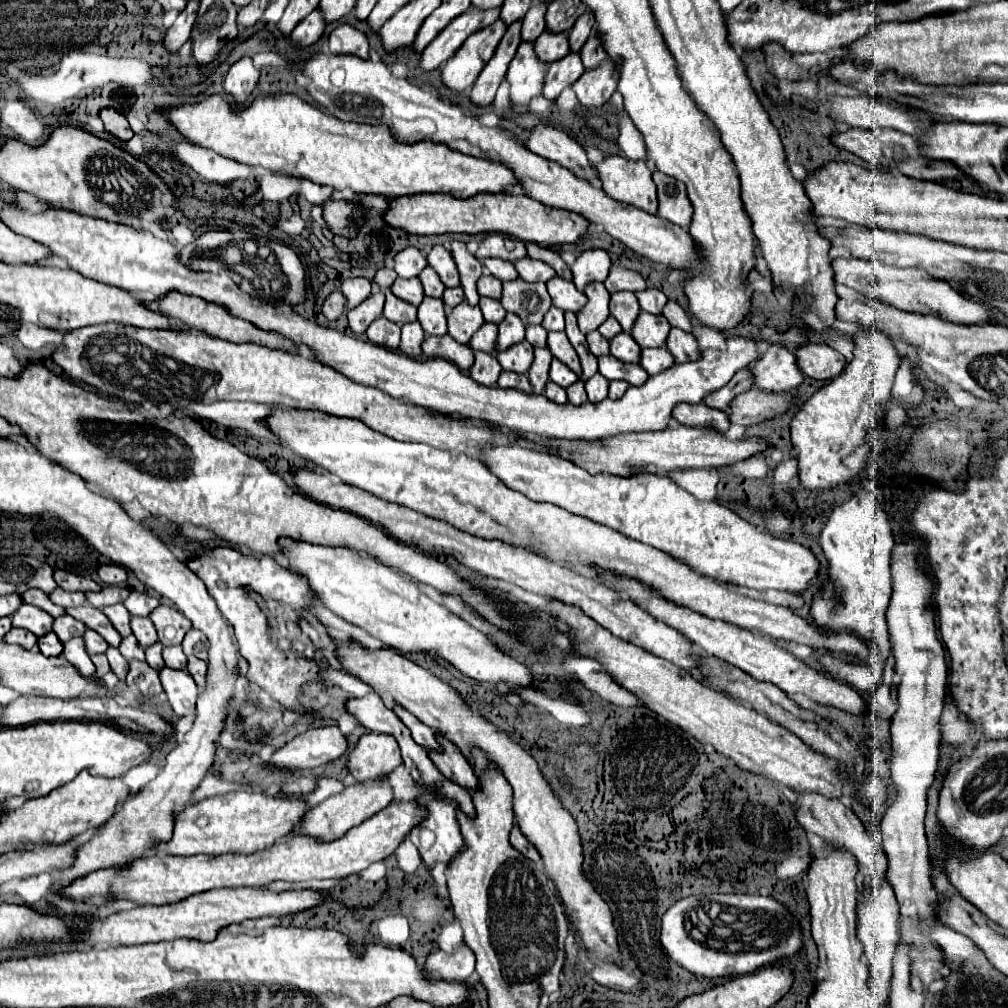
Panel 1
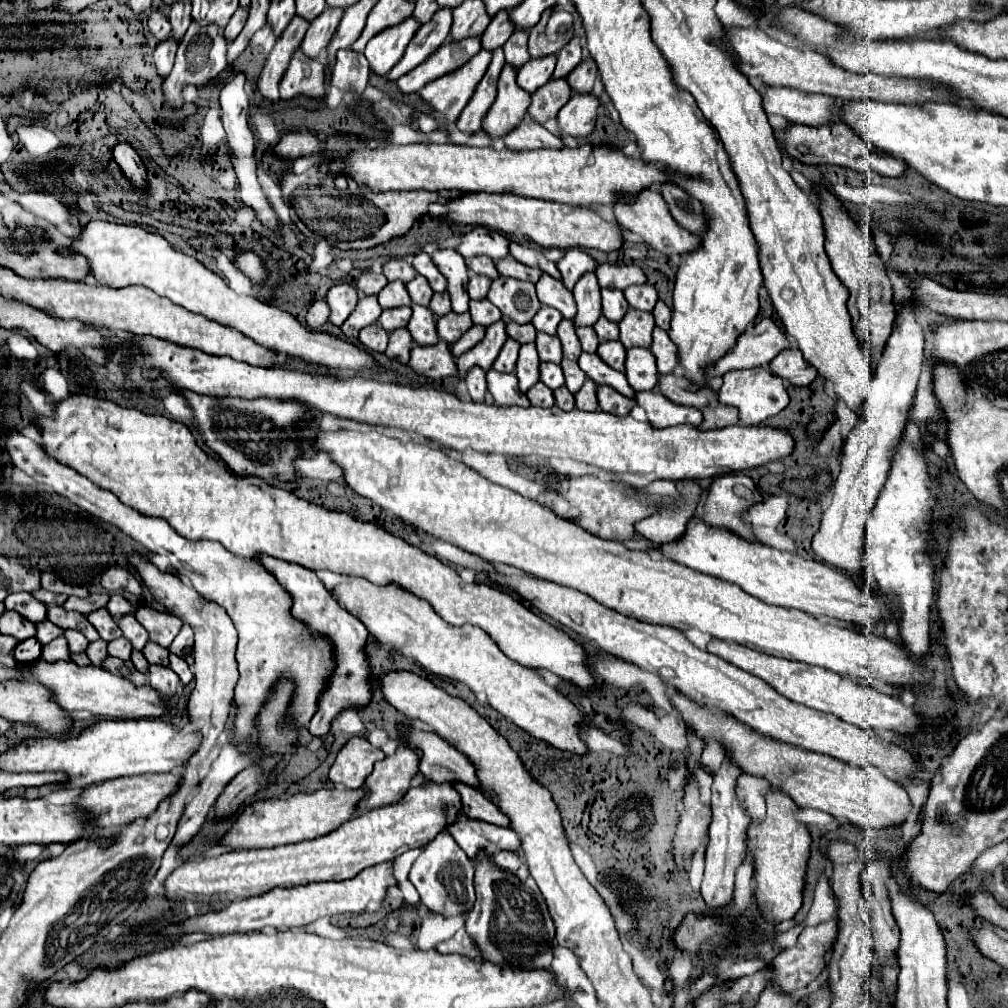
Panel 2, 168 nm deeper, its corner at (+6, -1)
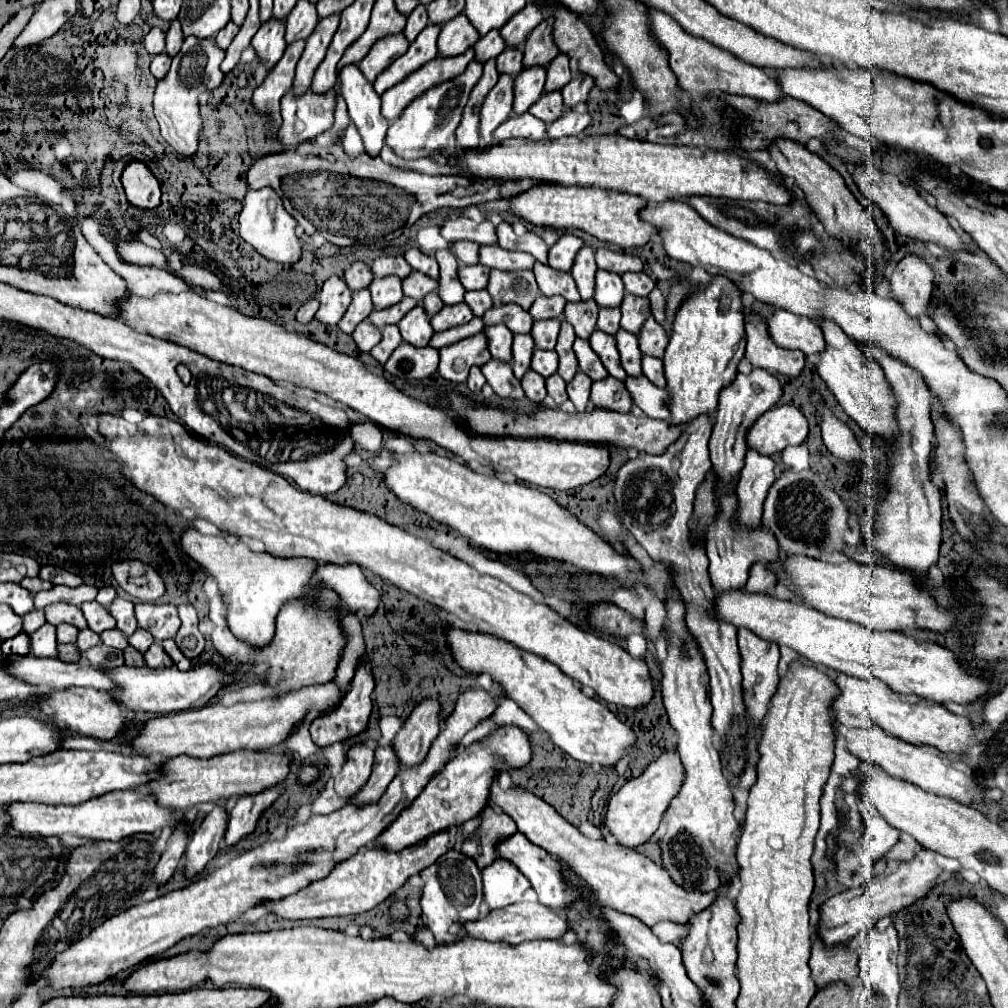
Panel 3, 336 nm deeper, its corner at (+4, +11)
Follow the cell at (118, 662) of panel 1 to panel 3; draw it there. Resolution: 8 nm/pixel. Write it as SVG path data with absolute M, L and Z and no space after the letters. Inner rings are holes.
M84 629L84 631L78 633L76 645L78 645L80 651L86 651L86 649L98 645L98 643L100 643L100 635L98 635L98 633L94 633L94 631L90 631L90 629Z

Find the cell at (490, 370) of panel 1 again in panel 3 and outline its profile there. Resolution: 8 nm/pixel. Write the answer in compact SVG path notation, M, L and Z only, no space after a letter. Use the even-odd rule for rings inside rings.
M472 367L470 369L470 375L468 375L468 387L470 387L470 391L474 391L474 393L480 393L482 391L482 387L484 387L484 375L482 375L482 371L480 371L480 367Z

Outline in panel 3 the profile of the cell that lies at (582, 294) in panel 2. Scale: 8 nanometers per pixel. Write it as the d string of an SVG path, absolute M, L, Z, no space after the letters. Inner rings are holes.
M582 247L580 253L576 255L576 261L574 261L574 267L572 267L572 277L578 285L578 291L580 291L580 297L584 301L592 299L594 297L594 275L596 275L598 267L594 263L594 251L590 247Z

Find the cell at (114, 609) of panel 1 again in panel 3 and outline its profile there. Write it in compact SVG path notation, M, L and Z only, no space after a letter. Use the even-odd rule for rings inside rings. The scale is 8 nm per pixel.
M88 601L80 609L82 609L82 613L84 613L86 621L88 621L88 627L94 633L102 633L106 629L114 629L116 627L116 621L112 619L112 615L108 615L108 609L104 609L100 603Z

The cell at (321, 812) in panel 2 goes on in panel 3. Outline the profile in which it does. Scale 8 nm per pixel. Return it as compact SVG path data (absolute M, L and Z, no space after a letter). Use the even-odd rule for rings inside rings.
M390 745L378 747L374 767L372 767L372 775L366 781L366 787L360 787L360 791L356 795L352 795L352 799L348 799L348 803L350 805L376 803L380 799L380 795L384 795L388 783L396 777L398 769L400 769L398 759L396 759L392 747Z

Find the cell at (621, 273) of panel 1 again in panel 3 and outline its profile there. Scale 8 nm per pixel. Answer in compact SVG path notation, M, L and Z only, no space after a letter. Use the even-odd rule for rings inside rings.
M606 247L596 251L596 265L598 265L598 269L612 271L612 273L618 273L618 275L622 275L626 271L642 271L642 267L644 267L640 257L616 253L616 251L610 251Z

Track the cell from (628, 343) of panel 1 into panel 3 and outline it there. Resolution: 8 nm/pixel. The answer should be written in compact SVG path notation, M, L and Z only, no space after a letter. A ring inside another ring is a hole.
M596 329L596 331L592 333L592 337L590 337L590 345L592 345L592 349L600 355L604 367L608 369L608 373L610 373L612 377L622 379L622 381L628 377L628 375L624 373L624 367L620 367L620 353L616 351L616 337L612 337L612 335Z

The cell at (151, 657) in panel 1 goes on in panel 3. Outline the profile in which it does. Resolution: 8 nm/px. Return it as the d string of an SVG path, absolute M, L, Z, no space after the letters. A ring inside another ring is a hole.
M134 647L124 649L124 659L126 659L126 665L130 665L130 667L144 667L144 655L140 651L136 651Z

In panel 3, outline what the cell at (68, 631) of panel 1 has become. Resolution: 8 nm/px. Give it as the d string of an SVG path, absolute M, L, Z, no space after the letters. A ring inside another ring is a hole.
M34 609L34 611L26 613L22 619L24 619L24 629L22 629L22 631L28 633L28 635L32 635L34 631L38 631L38 629L46 623L42 609Z

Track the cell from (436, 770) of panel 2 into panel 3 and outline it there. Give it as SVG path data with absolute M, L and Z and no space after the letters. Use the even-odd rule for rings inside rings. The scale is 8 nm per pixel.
M498 777L492 781L492 793L490 801L502 807L518 825L518 831L522 831L532 843L544 847L554 857L568 863L584 881L586 885L596 893L600 903L606 907L612 907L616 911L628 913L644 921L646 925L654 925L658 921L672 921L672 923L688 923L688 917L692 911L702 911L708 907L708 903L714 901L714 891L688 891L686 887L680 887L678 883L672 883L672 877L664 867L658 867L648 857L636 853L630 847L620 847L614 841L598 839L592 841L584 837L574 825L570 825L558 811L554 811L546 801L536 797L534 793L526 791L520 785L512 785L510 789L500 789Z

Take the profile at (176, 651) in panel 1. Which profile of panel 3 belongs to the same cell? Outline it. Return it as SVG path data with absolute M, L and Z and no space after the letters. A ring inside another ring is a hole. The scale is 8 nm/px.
M138 629L132 637L128 637L128 643L132 645L132 647L136 647L138 651L148 651L148 647L154 643L154 639L152 639L152 635L148 635L148 631L144 631L144 629Z

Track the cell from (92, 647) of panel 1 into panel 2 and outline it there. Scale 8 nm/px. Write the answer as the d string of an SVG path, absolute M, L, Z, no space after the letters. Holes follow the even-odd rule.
M66 631L64 637L66 637L66 641L68 641L68 649L70 649L72 653L78 653L78 651L84 651L84 649L86 649L88 639L86 639L80 631Z

